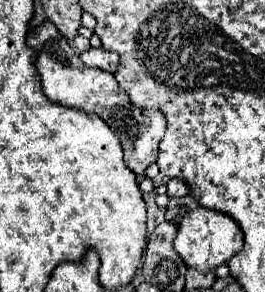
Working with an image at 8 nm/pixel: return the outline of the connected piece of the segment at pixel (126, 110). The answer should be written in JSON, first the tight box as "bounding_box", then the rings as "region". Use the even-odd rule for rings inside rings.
{"bounding_box":[28,21,166,175],"region":[[[44,21],[40,27],[30,31],[28,47],[36,51],[36,69],[42,75],[42,89],[50,101],[76,107],[78,111],[98,115],[102,121],[106,121],[122,141],[124,163],[136,175],[142,175],[158,159],[158,145],[166,131],[166,117],[158,109],[134,107],[128,95],[118,87],[114,75],[86,67],[74,47],[68,45],[68,41],[50,21]]]}

